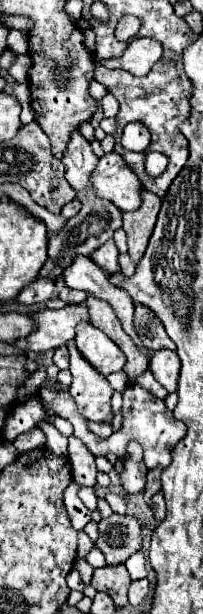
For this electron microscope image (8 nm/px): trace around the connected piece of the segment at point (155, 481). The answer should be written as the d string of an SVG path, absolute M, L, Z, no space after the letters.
M155 467L147 473L147 489L145 489L145 495L143 495L147 501L151 501L151 497L157 491L161 491L161 471L163 471L161 467Z

